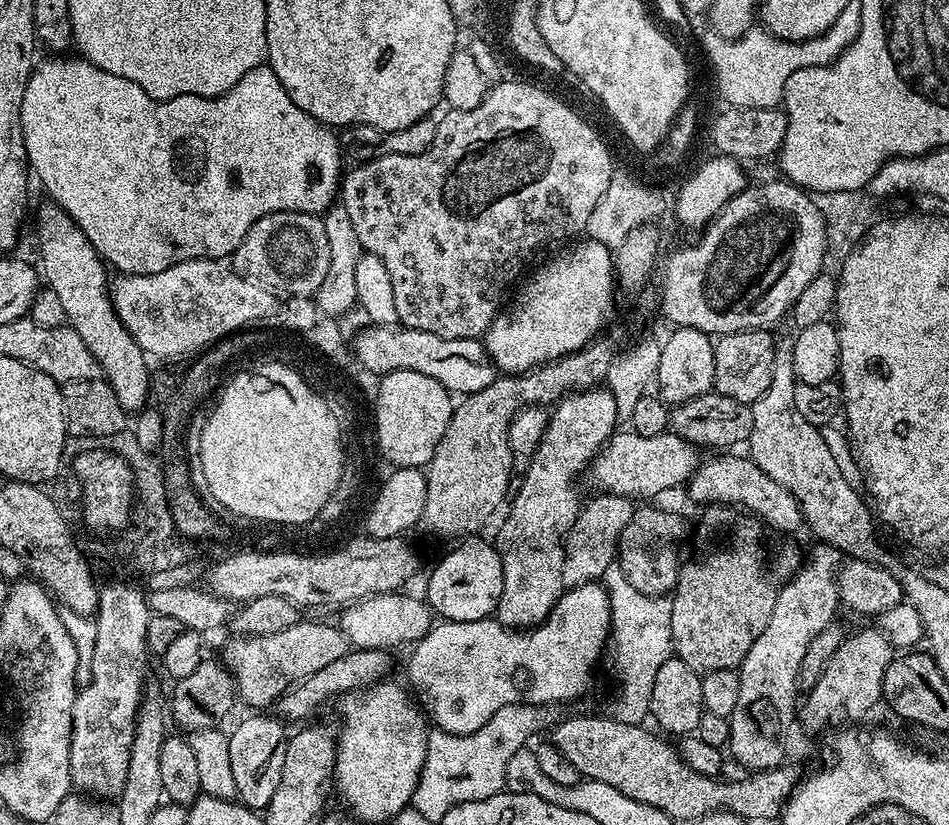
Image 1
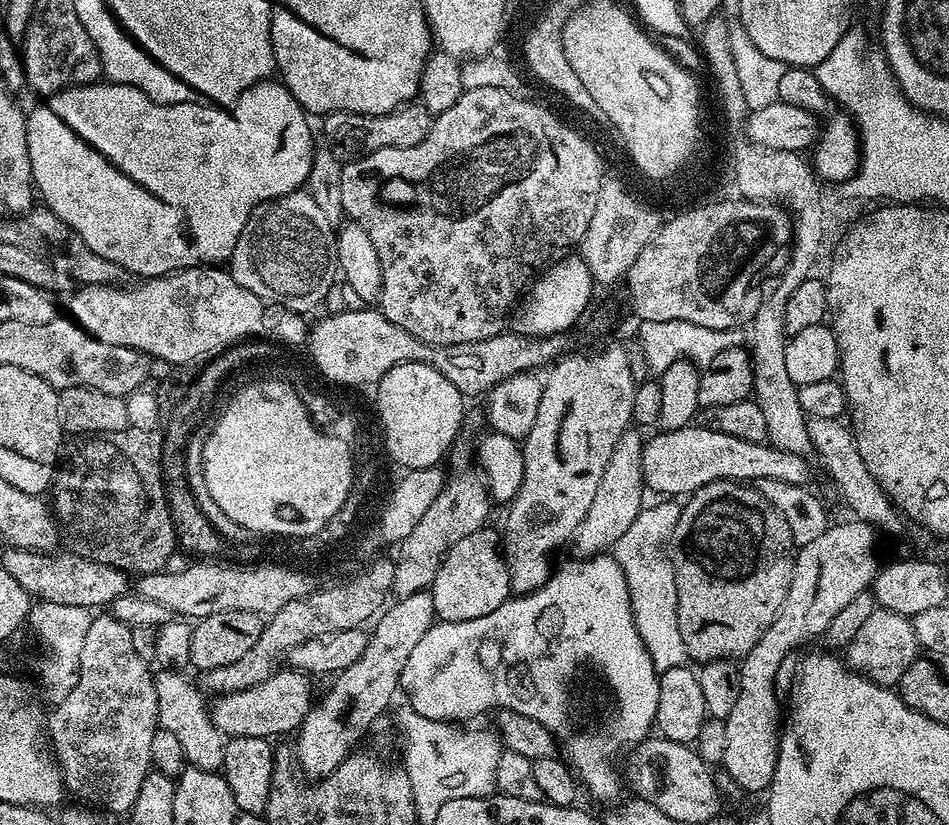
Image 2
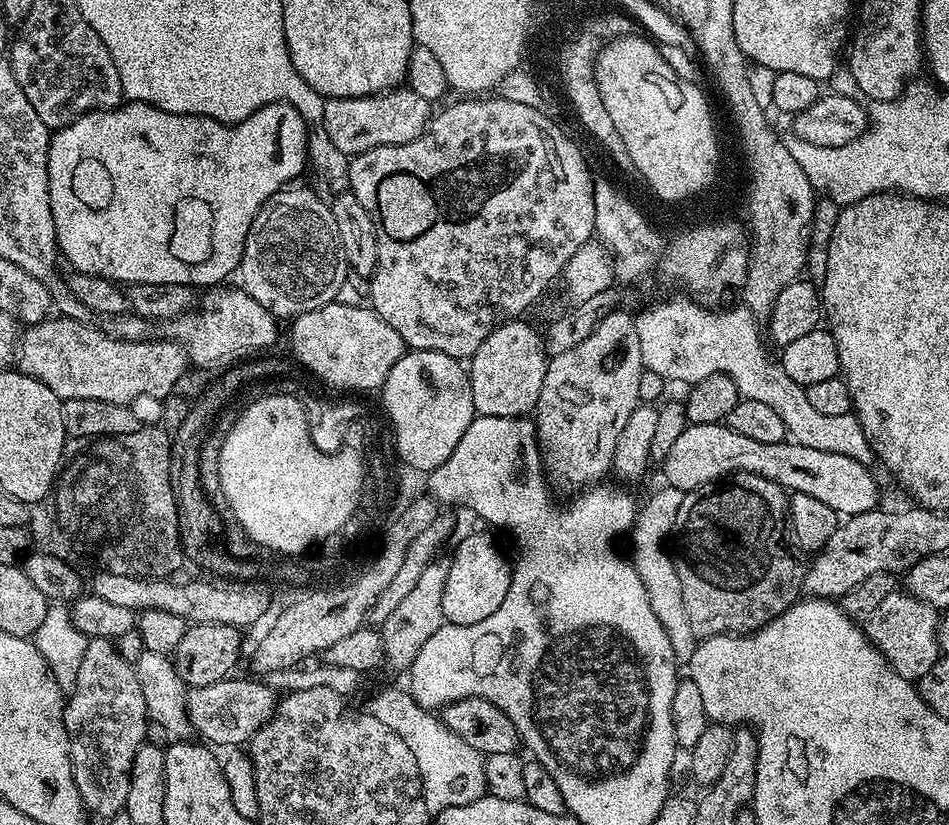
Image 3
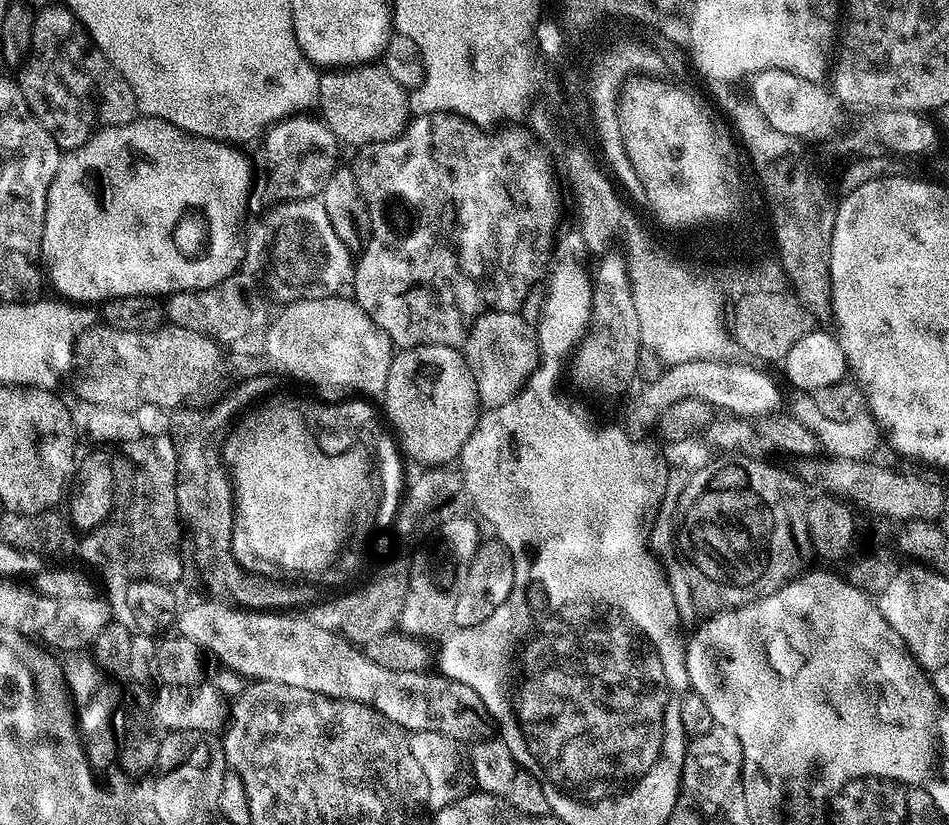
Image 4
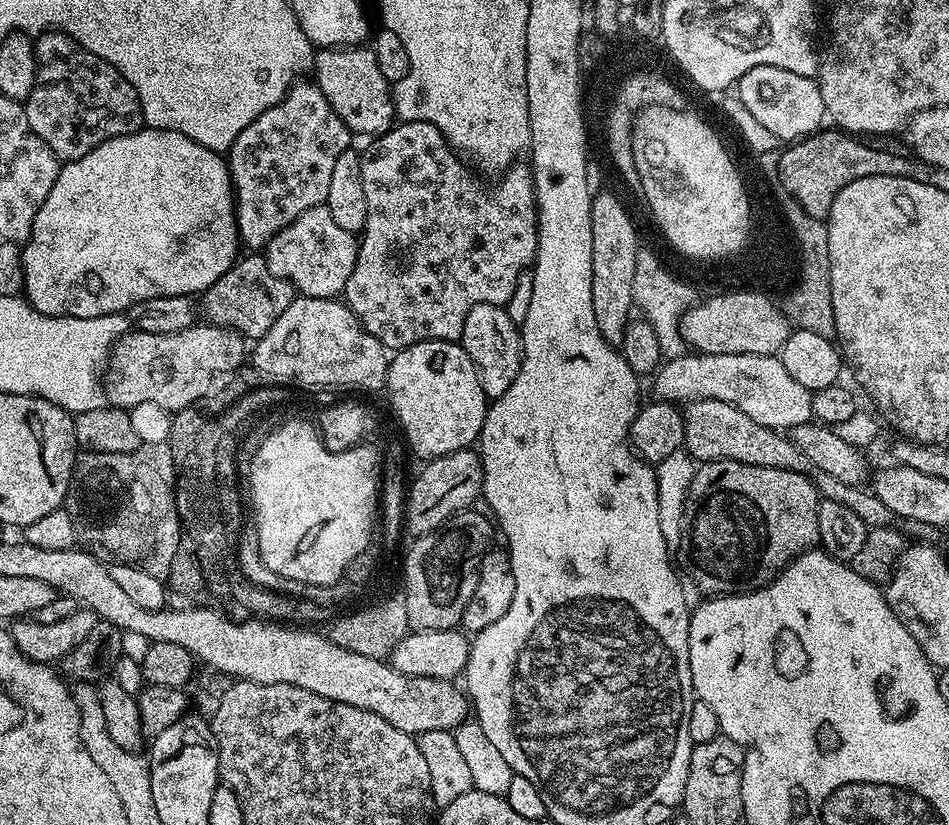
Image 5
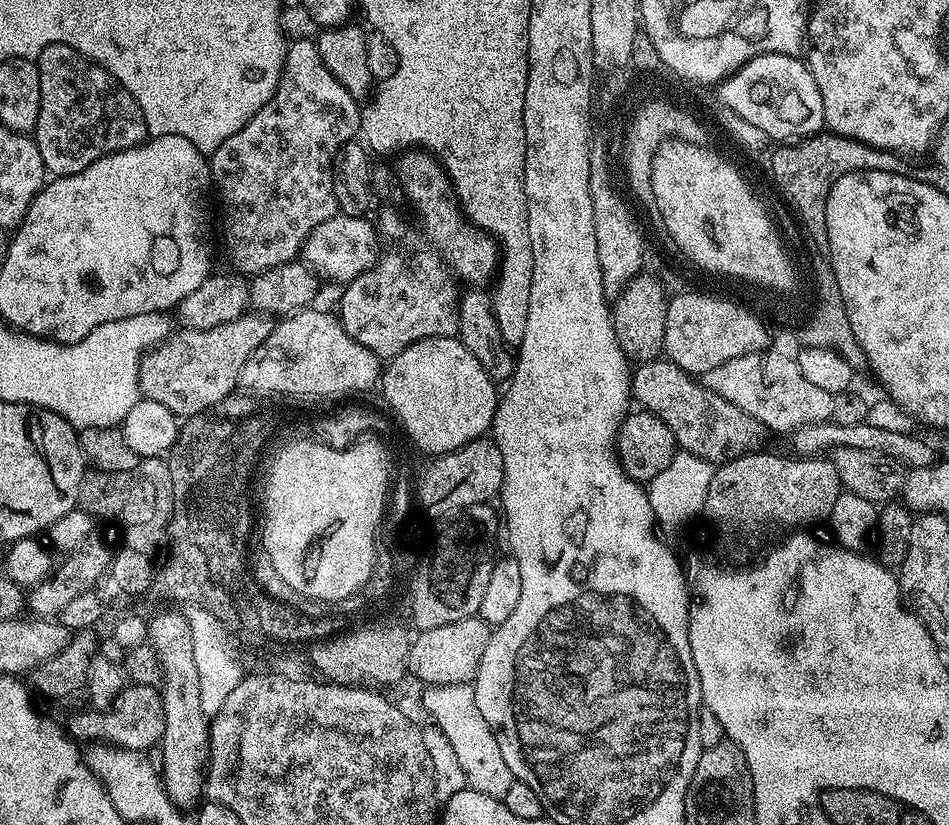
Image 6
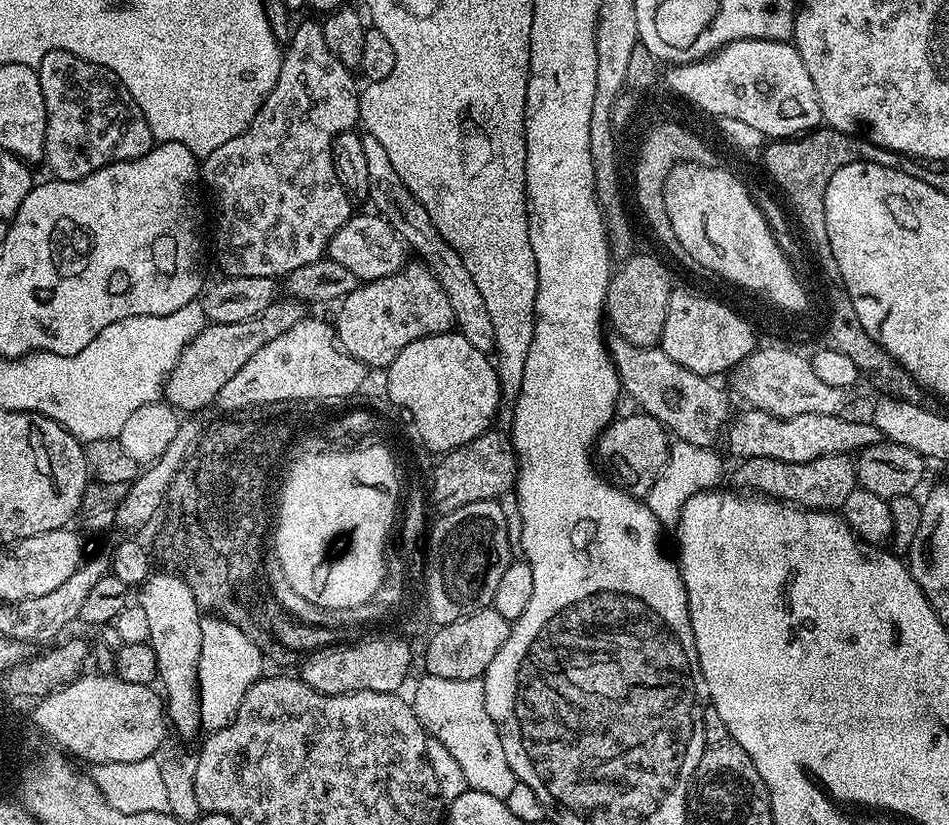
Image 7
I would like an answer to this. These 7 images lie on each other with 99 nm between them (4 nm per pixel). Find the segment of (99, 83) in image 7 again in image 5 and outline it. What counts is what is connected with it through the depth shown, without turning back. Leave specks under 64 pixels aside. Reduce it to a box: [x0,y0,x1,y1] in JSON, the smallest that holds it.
[23,30,145,162]

